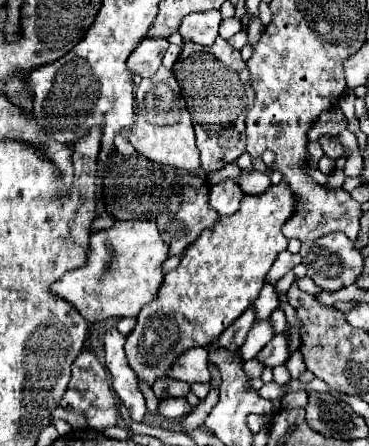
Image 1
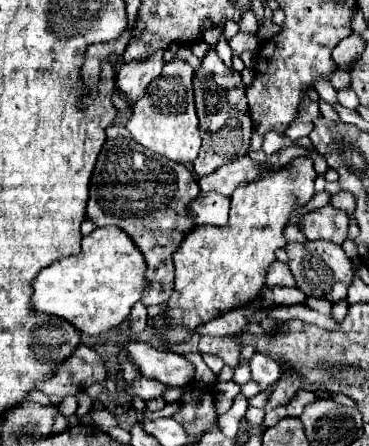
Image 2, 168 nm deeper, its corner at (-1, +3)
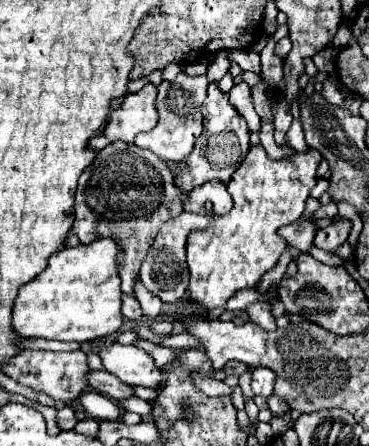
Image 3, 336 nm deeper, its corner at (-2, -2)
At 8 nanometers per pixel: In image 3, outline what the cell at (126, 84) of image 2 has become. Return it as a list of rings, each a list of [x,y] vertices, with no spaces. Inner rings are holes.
[[[145,85],[135,95],[125,95],[121,107],[111,115],[103,135],[109,141],[133,143],[135,135],[141,131],[151,131],[157,125],[157,109],[155,109],[157,87]]]

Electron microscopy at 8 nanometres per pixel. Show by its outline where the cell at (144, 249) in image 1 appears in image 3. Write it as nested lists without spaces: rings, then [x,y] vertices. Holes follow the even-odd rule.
[[[99,239],[89,245],[77,245],[57,251],[49,257],[47,267],[29,283],[19,289],[19,295],[13,305],[13,329],[19,337],[43,337],[57,341],[93,341],[99,337],[107,337],[121,329],[121,279],[115,271],[115,261],[121,249],[111,239]]]

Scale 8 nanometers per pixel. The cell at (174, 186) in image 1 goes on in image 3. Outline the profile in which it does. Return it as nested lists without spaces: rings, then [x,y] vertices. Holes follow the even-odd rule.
[[[113,141],[101,149],[95,163],[81,173],[75,191],[75,221],[71,231],[81,243],[91,243],[105,237],[121,243],[121,251],[125,251],[125,259],[121,259],[121,267],[117,269],[121,275],[121,291],[133,295],[133,285],[139,279],[139,267],[149,251],[149,245],[153,243],[163,221],[169,221],[173,215],[183,211],[185,197],[187,193],[173,185],[173,173],[165,161],[147,149]],[[123,167],[147,167],[147,173],[129,173]]]

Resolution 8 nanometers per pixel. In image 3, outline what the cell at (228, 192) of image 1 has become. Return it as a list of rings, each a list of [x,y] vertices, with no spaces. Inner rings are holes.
[[[183,211],[179,217],[173,217],[167,223],[163,223],[163,227],[159,229],[153,245],[149,247],[149,255],[145,257],[145,263],[141,265],[139,277],[141,277],[141,283],[161,301],[171,303],[171,301],[179,301],[185,297],[190,278],[189,269],[185,267],[187,237],[195,229],[205,229],[211,221],[213,221],[211,211],[207,211],[207,215]]]

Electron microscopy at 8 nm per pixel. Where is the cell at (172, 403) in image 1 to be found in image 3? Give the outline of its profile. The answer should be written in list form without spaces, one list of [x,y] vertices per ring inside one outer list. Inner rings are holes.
[[[133,397],[133,399],[125,399],[125,403],[119,403],[121,405],[121,409],[125,409],[125,411],[133,411],[133,413],[137,413],[137,415],[149,415],[149,401],[143,401],[143,399],[137,399],[137,397]]]

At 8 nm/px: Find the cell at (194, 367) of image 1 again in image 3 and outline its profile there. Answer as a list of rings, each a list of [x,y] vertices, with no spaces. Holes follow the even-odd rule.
[[[111,343],[99,351],[99,357],[103,369],[127,385],[153,389],[165,381],[165,373],[155,365],[153,357],[135,345]]]

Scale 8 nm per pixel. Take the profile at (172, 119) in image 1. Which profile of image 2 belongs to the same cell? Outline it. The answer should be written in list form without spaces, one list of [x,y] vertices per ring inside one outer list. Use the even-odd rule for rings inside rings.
[[[174,58],[172,62],[164,64],[162,74],[156,80],[164,80],[168,84],[150,84],[148,92],[142,94],[132,106],[132,118],[128,120],[126,128],[132,132],[132,138],[142,144],[144,148],[166,156],[168,160],[180,164],[192,164],[198,156],[200,148],[200,134],[198,134],[198,118],[194,110],[194,90],[192,90],[192,74],[194,68],[184,60]]]

